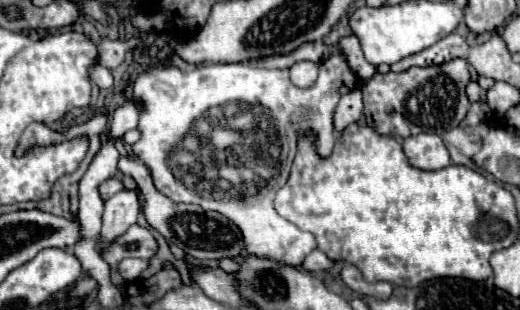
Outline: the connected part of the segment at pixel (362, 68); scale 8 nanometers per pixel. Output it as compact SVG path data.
M348 36L340 40L338 48L348 56L348 64L350 64L350 68L352 68L362 80L370 80L370 78L372 78L372 64L366 62L362 50L356 48L356 44L348 44Z

